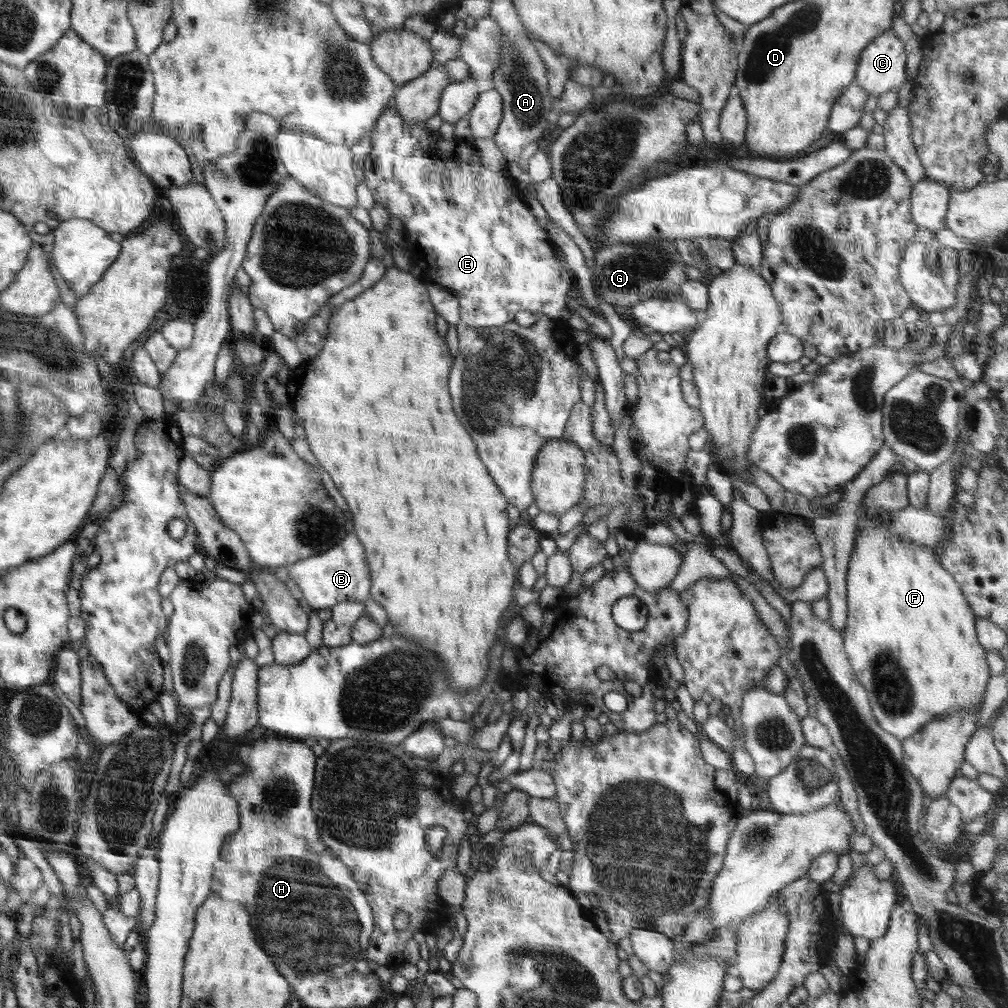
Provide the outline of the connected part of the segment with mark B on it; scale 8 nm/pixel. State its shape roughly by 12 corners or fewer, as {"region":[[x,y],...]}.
{"region":[[340,544],[288,566],[314,609],[371,597],[364,547]]}

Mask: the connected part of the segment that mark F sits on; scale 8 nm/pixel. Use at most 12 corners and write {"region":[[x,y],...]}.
{"region":[[857,530],[843,650],[902,741],[980,713],[987,650],[937,550]]}

